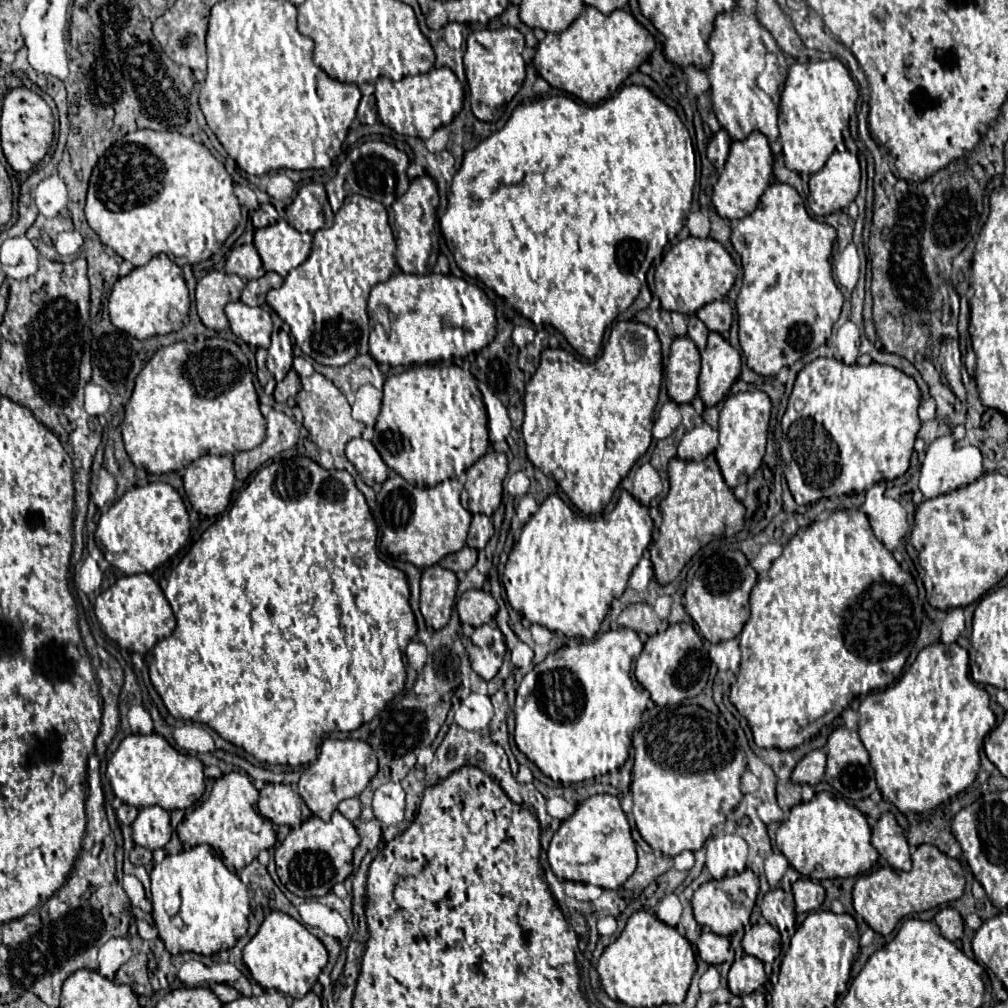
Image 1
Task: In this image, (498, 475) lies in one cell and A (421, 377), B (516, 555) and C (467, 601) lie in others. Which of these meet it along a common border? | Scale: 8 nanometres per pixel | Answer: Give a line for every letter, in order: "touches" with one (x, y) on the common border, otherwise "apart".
A: touches (478, 459)
B: apart
C: apart

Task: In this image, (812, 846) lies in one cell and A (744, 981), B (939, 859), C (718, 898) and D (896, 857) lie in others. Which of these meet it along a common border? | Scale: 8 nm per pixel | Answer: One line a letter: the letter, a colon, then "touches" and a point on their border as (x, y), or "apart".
A: apart
B: touches (868, 871)
C: apart
D: touches (873, 844)

